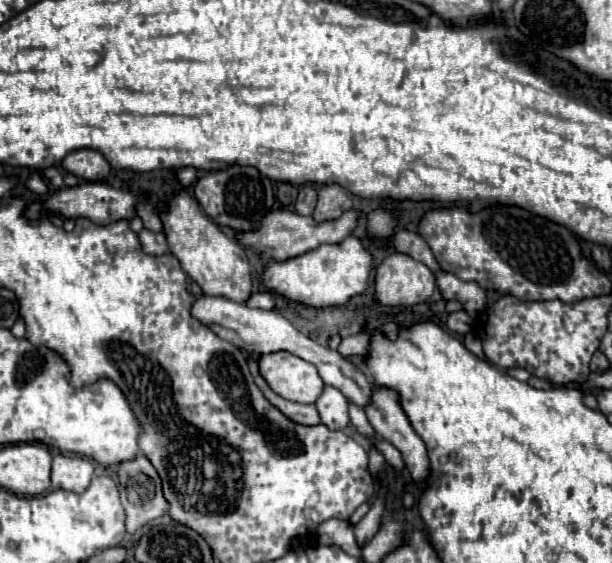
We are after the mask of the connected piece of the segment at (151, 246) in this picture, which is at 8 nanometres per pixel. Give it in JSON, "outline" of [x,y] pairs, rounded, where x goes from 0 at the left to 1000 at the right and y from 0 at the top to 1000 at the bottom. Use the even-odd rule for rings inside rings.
{"outline":[[[234,407],[227,414],[227,428],[230,428],[230,439],[237,449],[243,453],[266,453],[276,446],[276,435],[273,435],[273,425],[266,414],[250,414],[243,407]]]}

